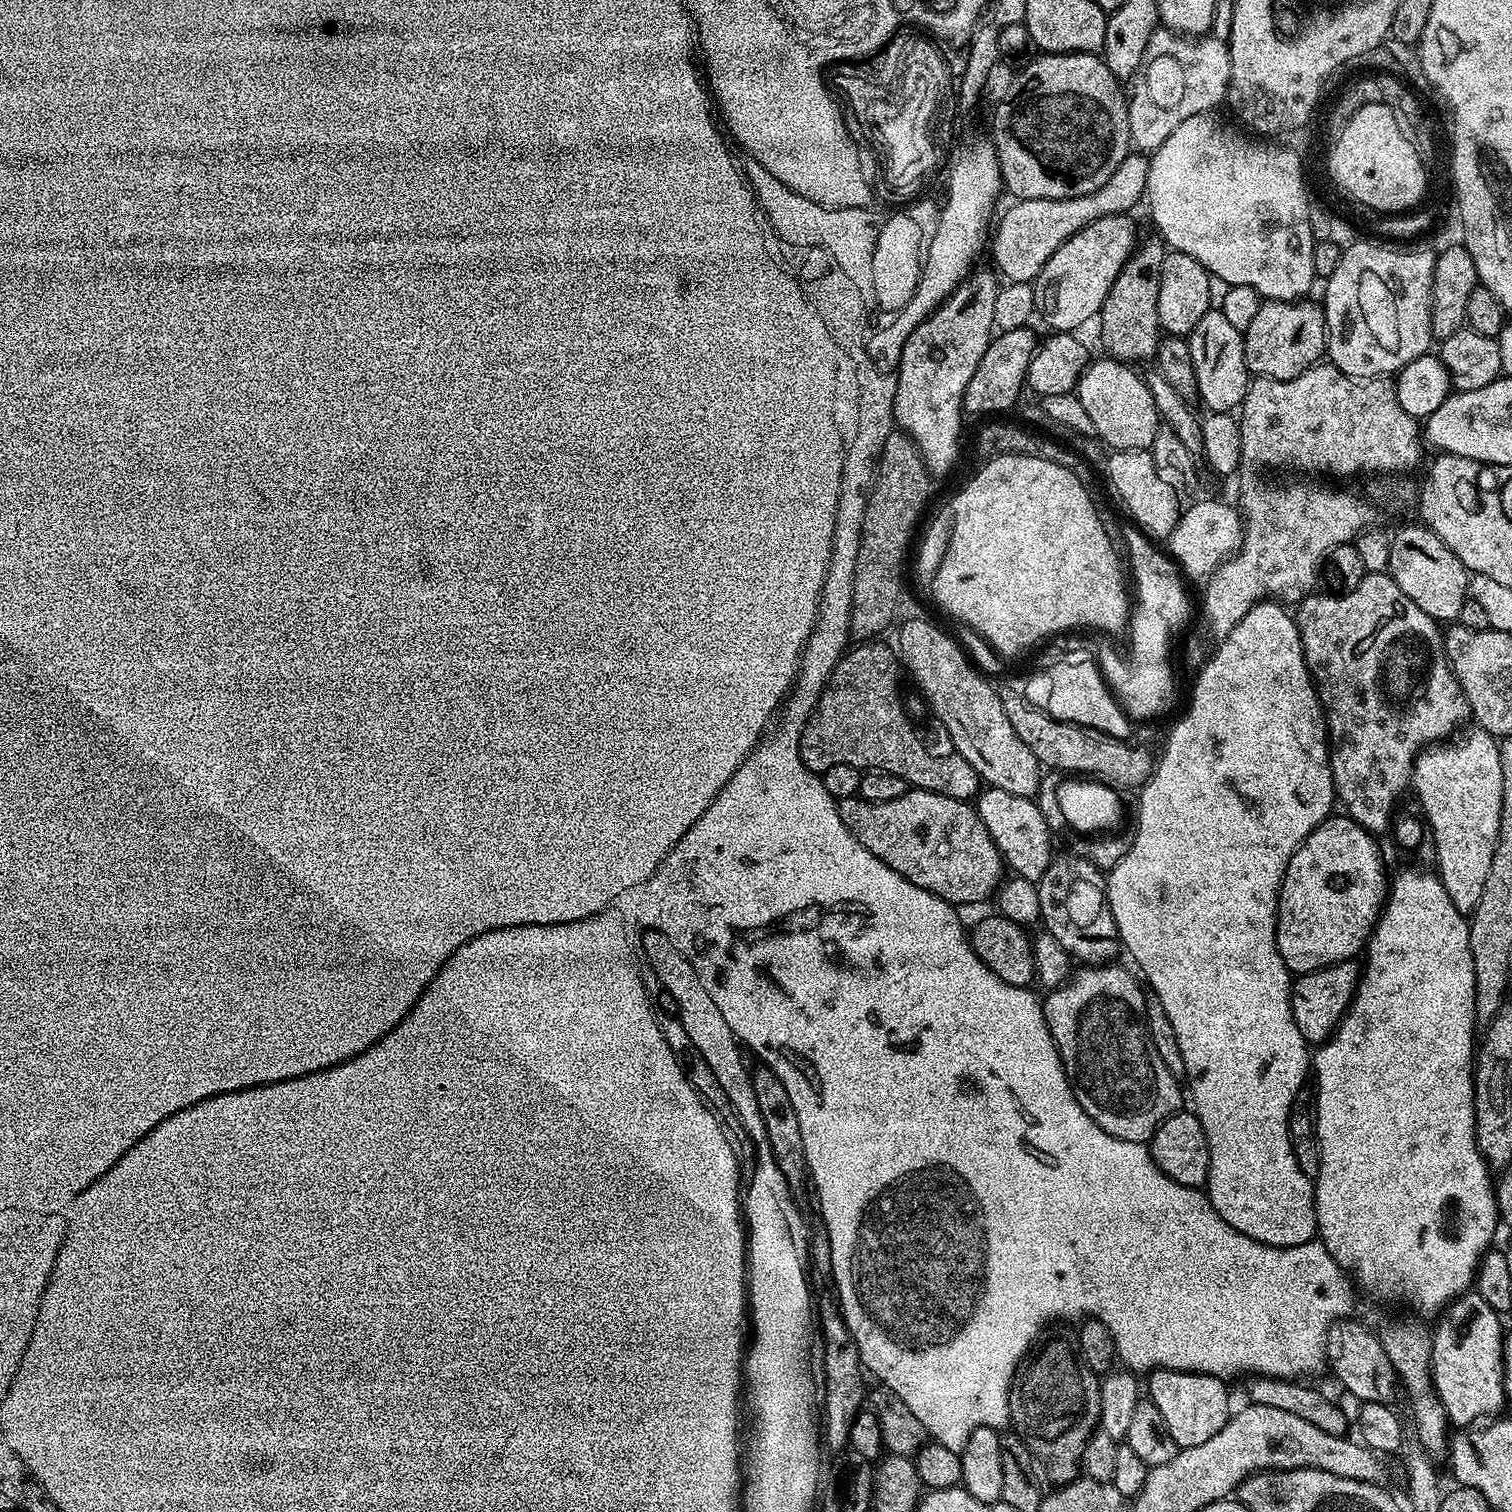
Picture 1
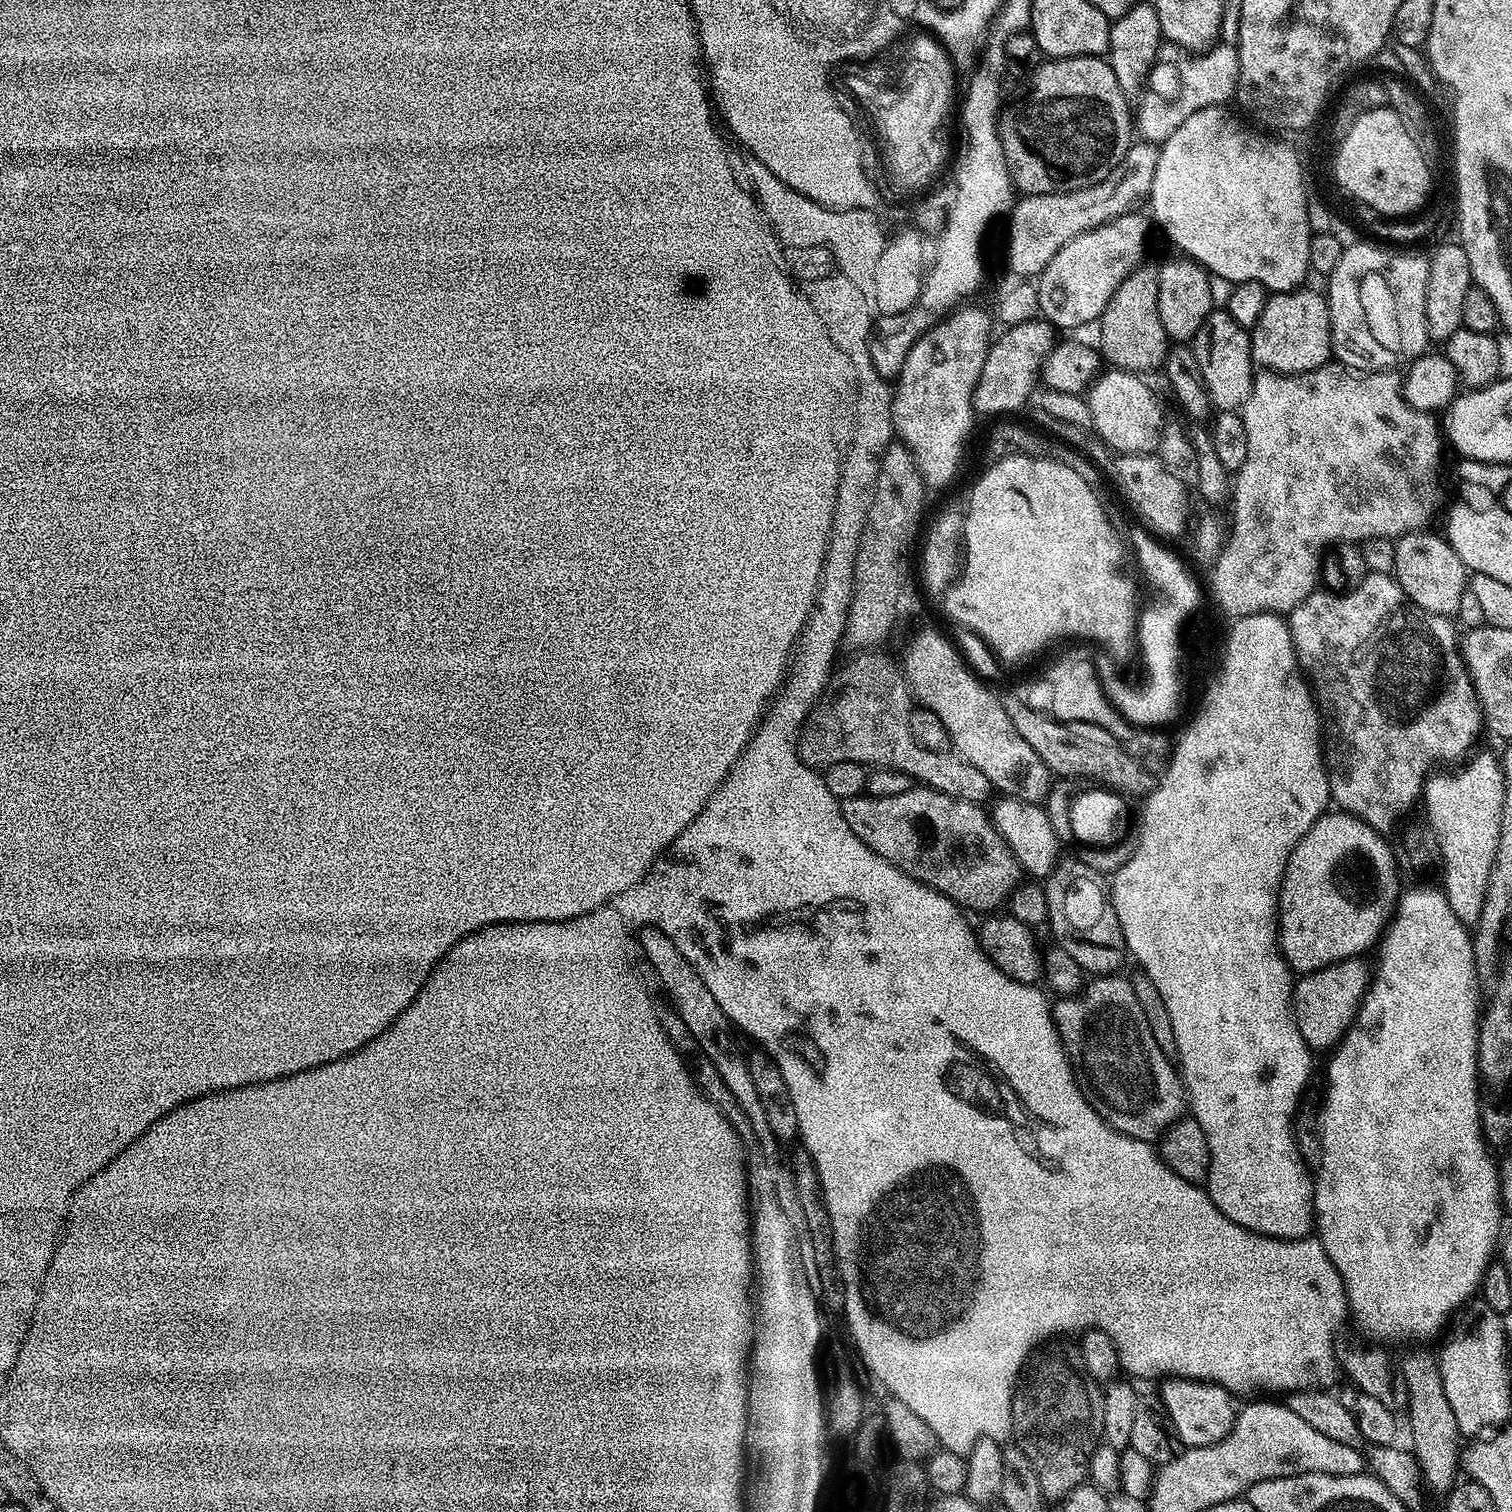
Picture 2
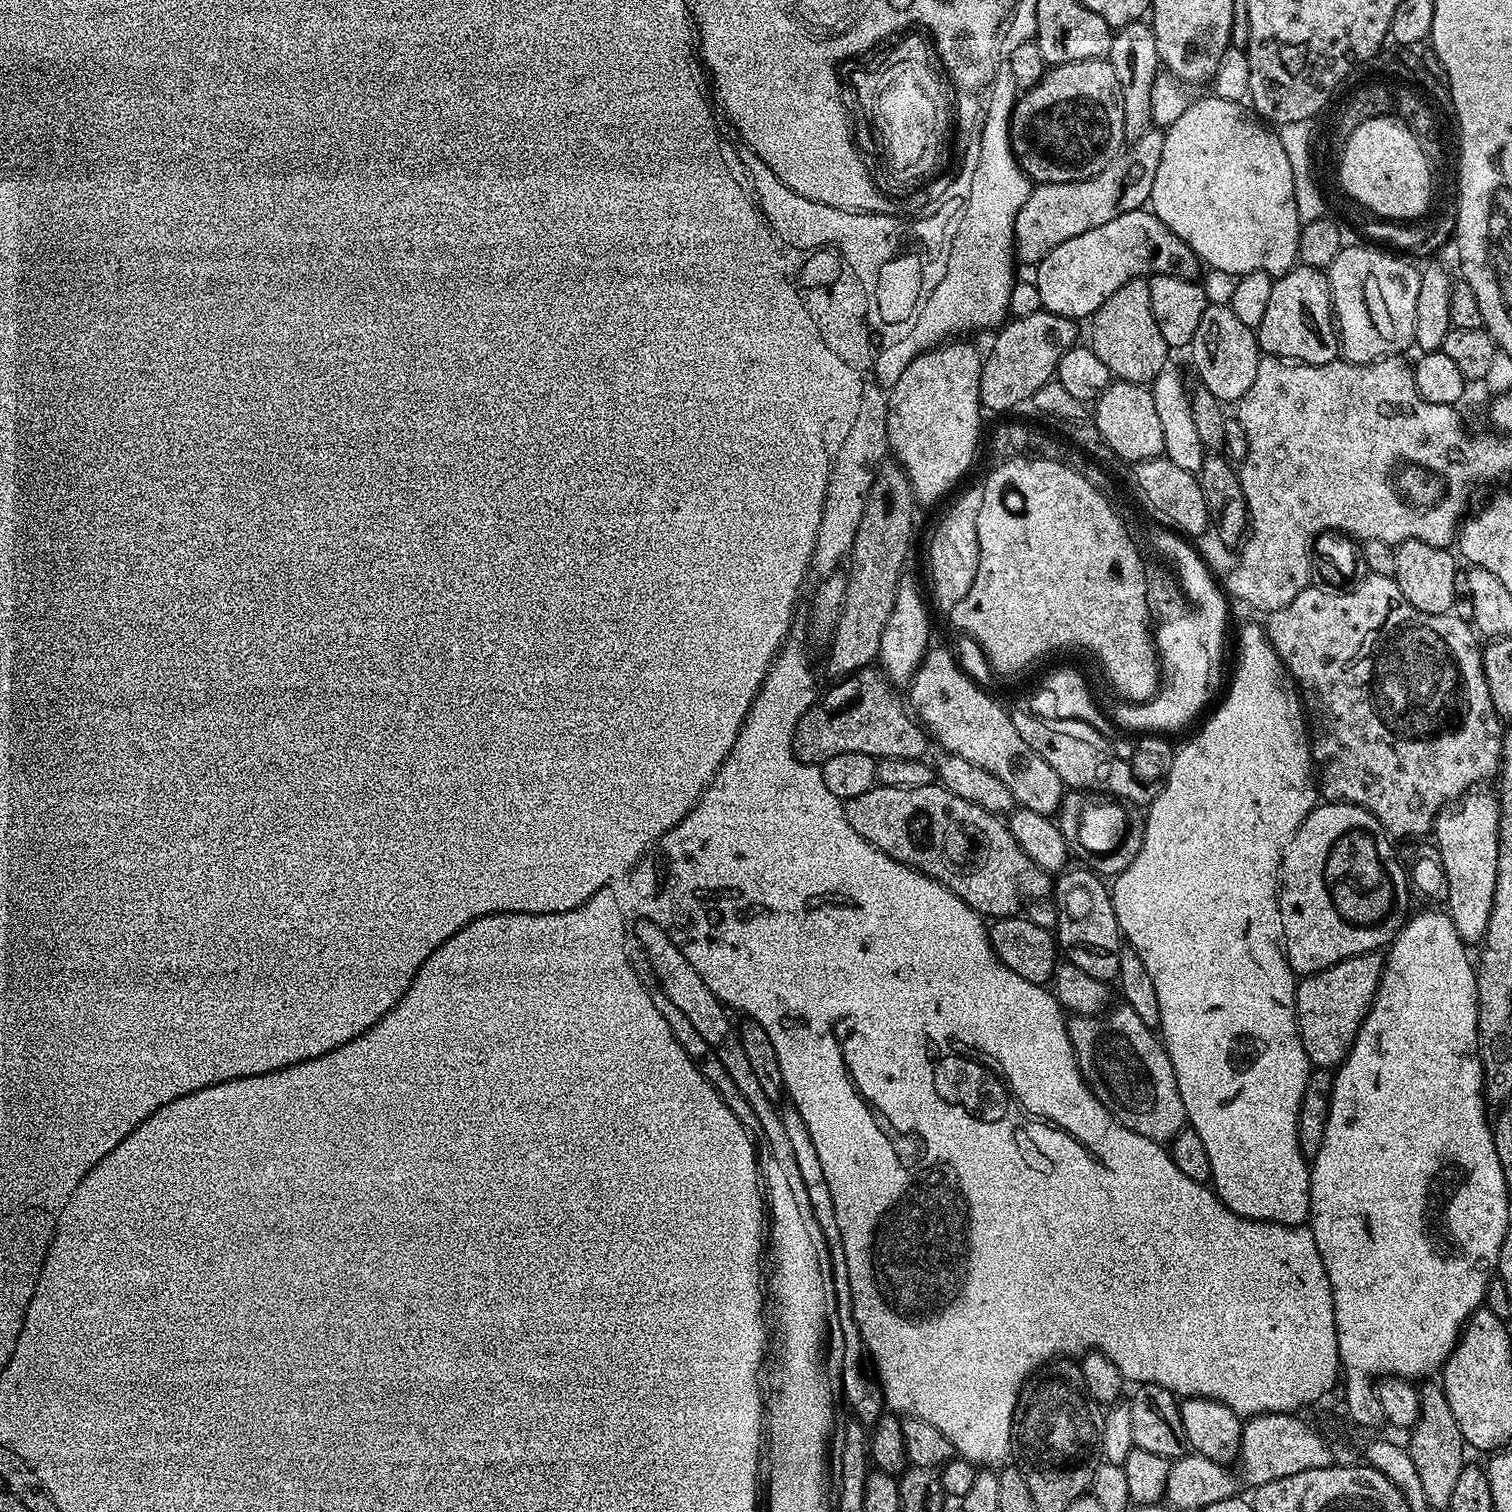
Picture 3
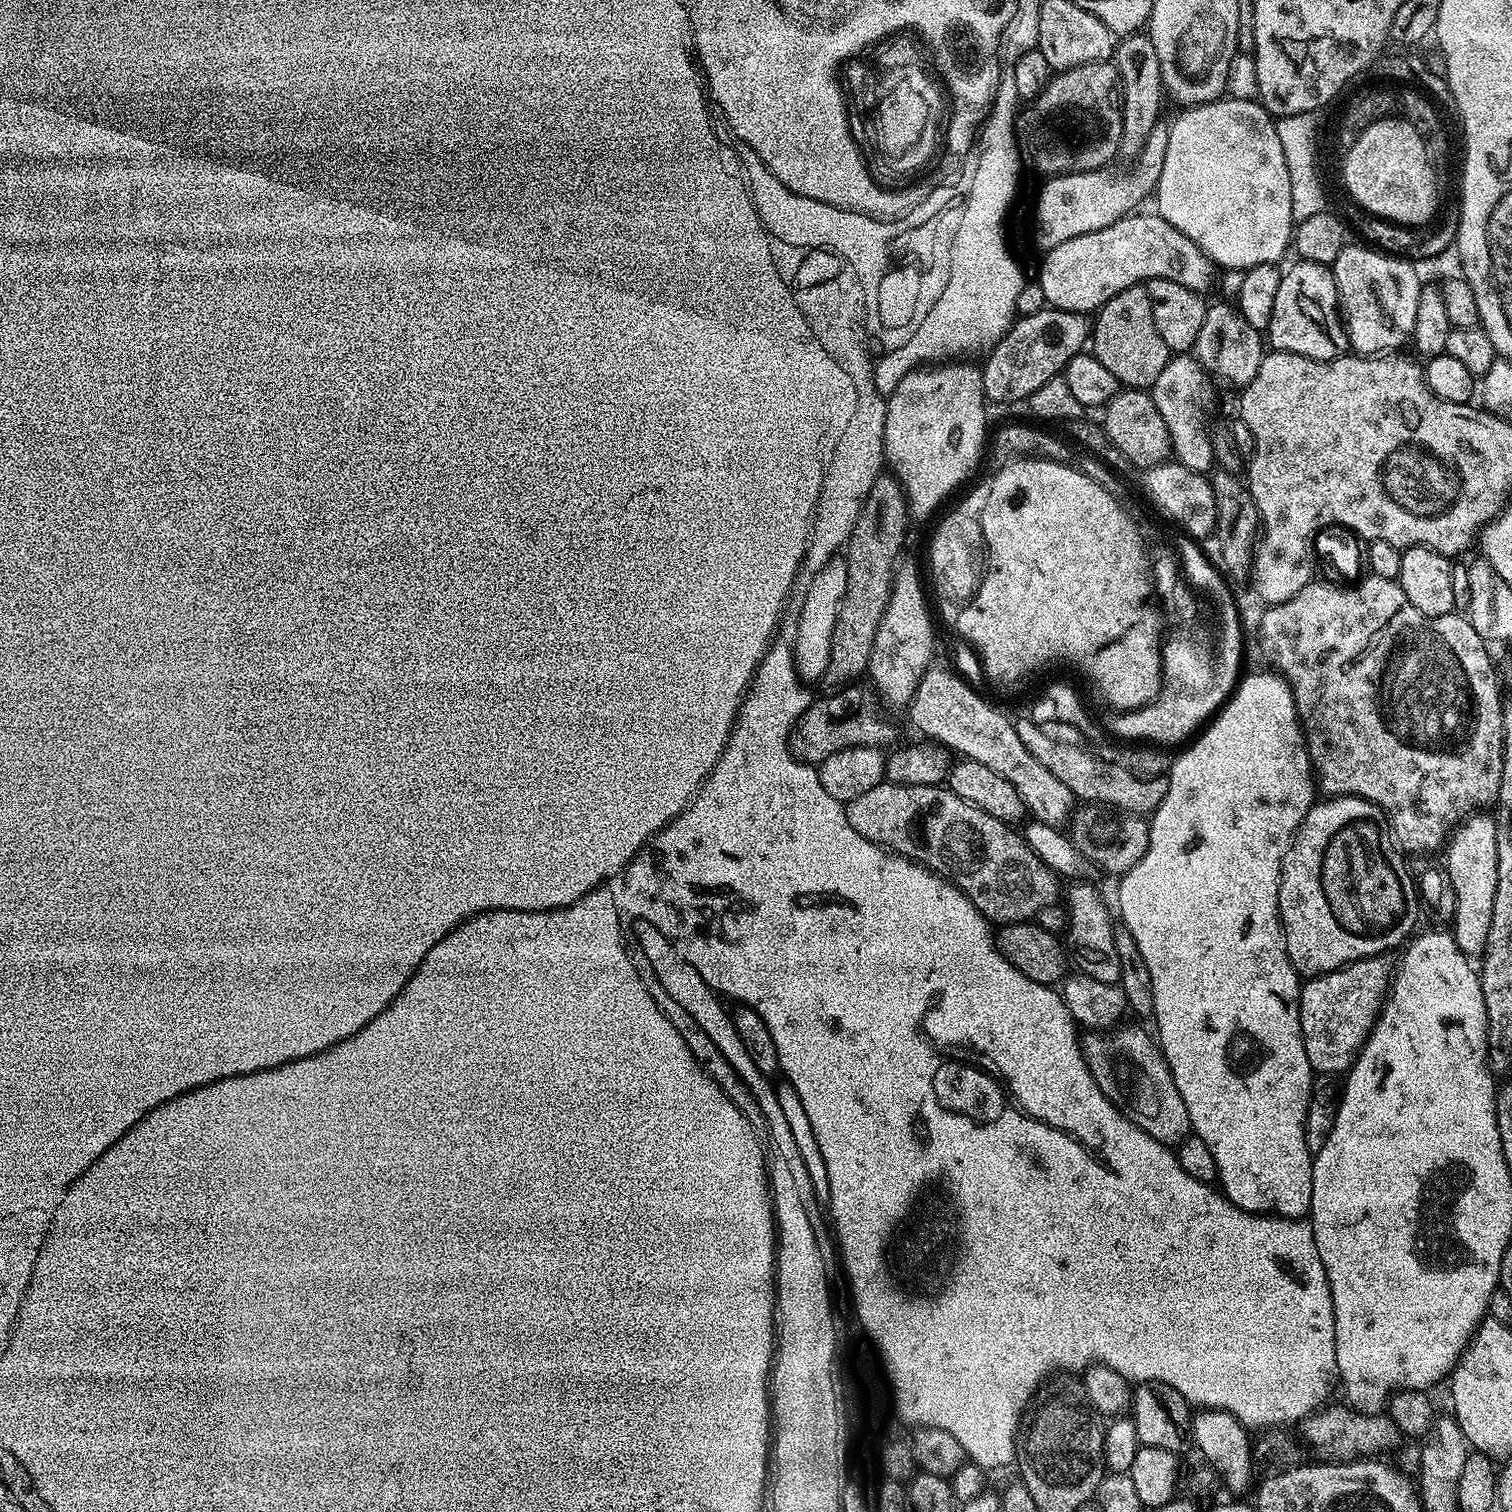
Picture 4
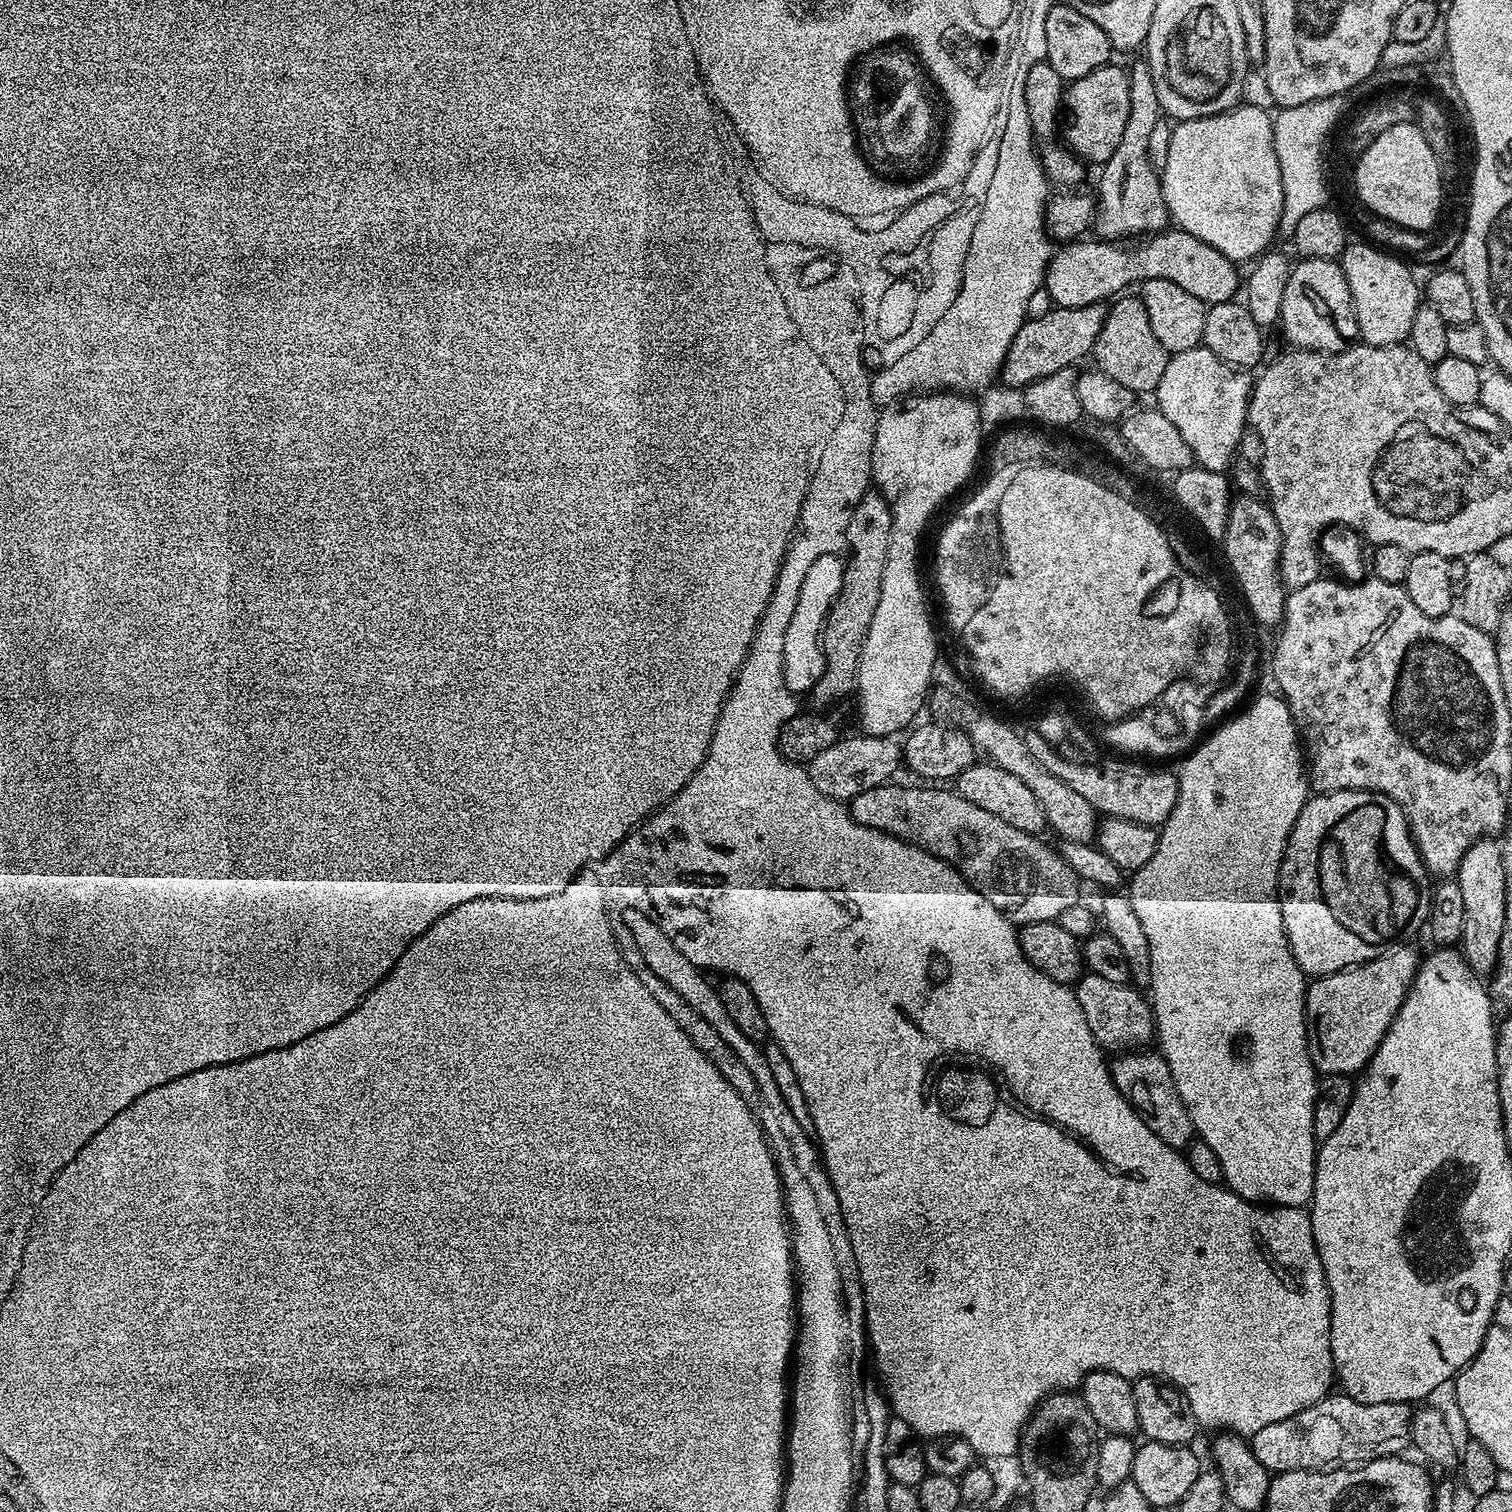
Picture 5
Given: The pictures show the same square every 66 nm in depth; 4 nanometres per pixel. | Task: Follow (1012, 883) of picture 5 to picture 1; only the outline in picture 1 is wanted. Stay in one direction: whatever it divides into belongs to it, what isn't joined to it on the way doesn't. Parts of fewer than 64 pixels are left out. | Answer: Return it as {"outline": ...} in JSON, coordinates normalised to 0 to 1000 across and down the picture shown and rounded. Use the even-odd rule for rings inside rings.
{"outline":[[[603,521],[597,525],[597,528],[590,528],[589,530],[575,530],[569,529],[568,526],[560,526],[554,530],[554,538],[560,549],[562,549],[562,552],[565,552],[565,554],[578,565],[578,567],[586,570],[589,575],[597,578],[597,581],[604,583],[604,586],[622,593],[628,599],[648,598],[662,586],[663,577],[665,577],[665,570],[649,541],[641,530]]]}

